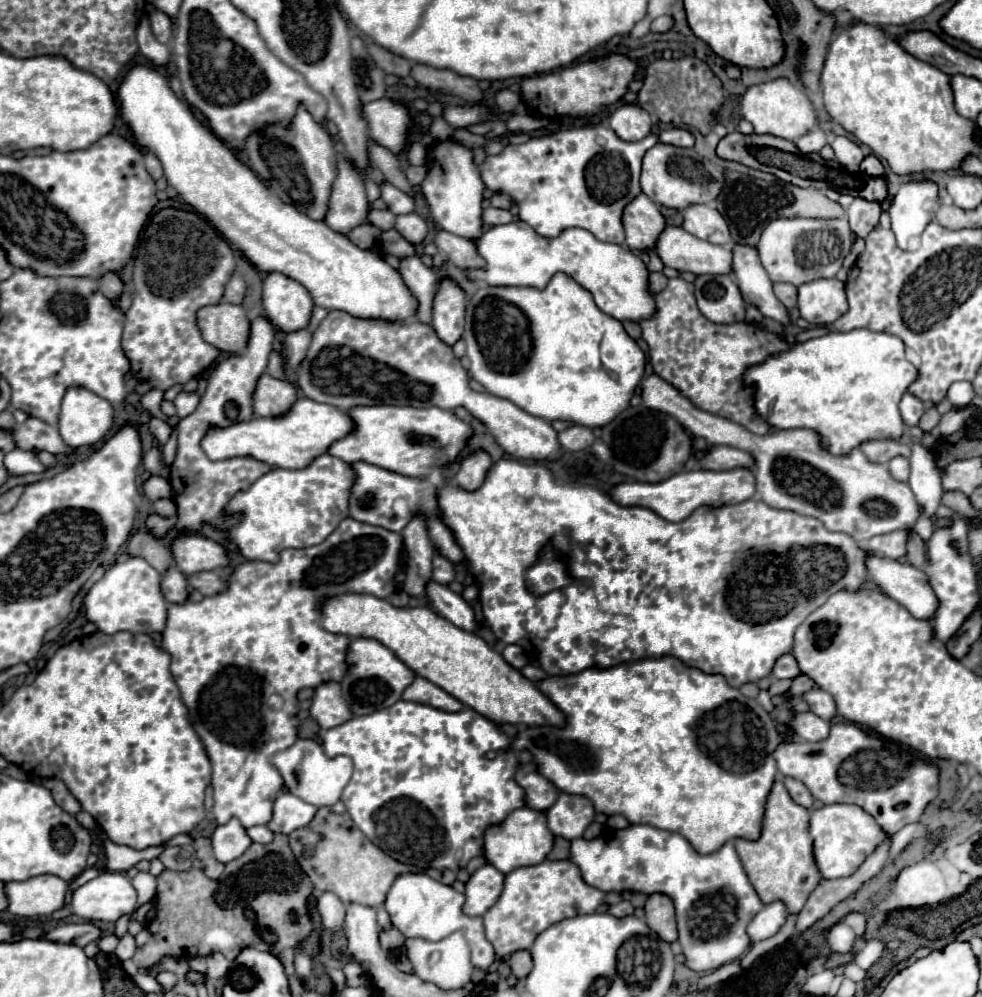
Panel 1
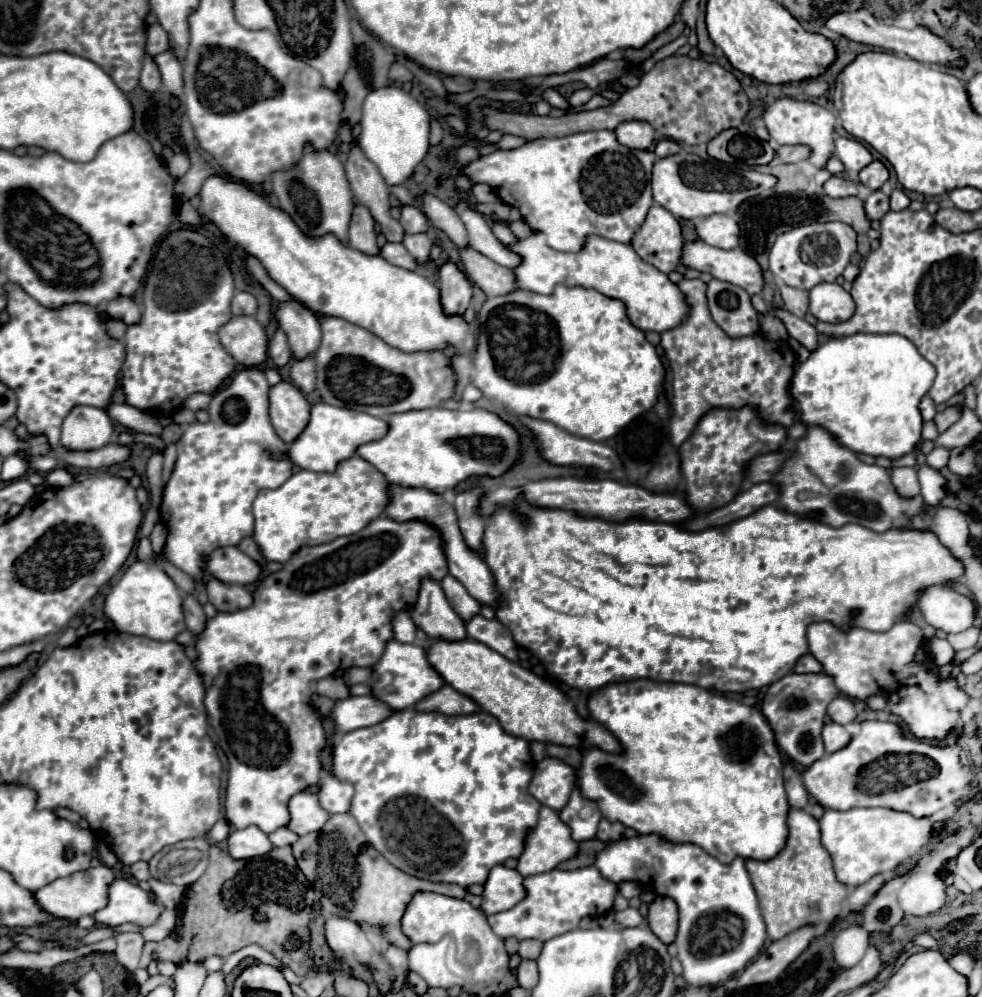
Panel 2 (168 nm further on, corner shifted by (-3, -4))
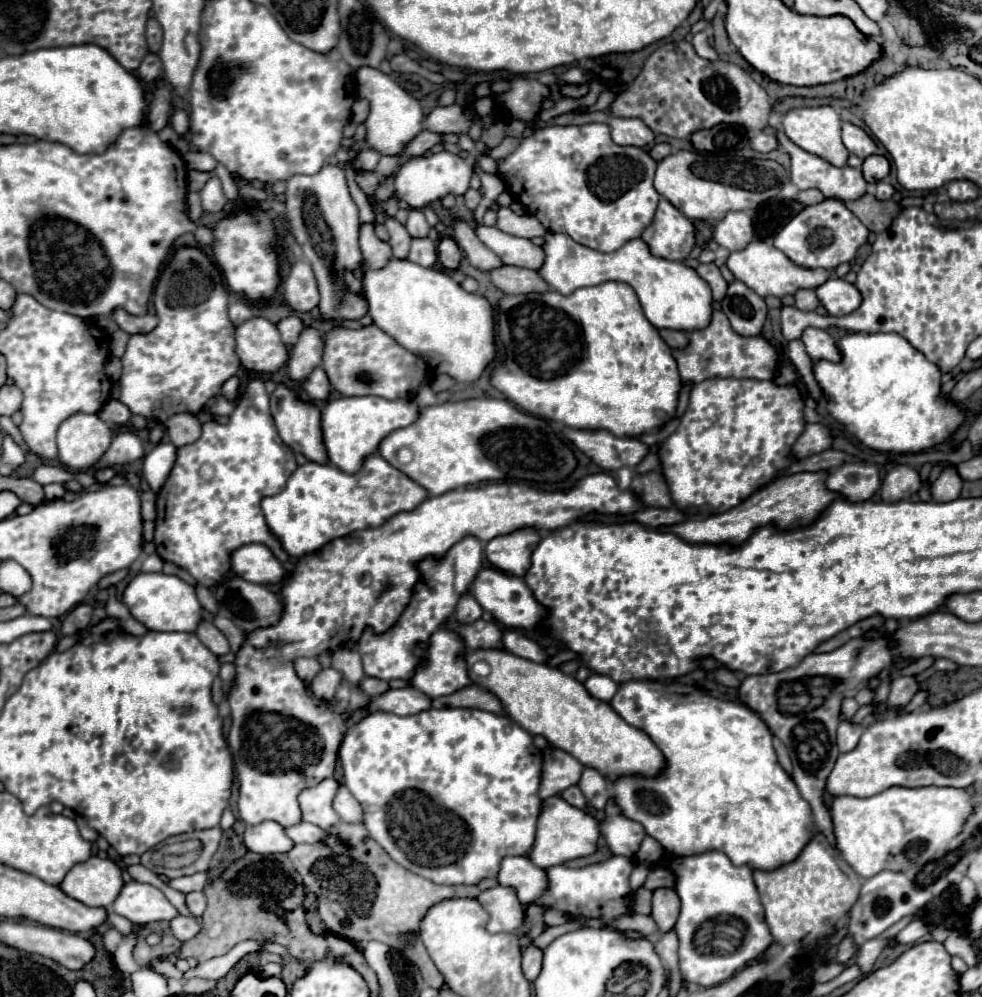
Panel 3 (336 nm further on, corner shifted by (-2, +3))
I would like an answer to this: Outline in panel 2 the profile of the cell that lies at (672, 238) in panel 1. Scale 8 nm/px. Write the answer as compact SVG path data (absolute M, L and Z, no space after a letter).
M702 240L688 242L682 250L682 264L700 272L710 272L714 278L744 288L750 296L760 294L764 276L760 264L742 248L720 250Z

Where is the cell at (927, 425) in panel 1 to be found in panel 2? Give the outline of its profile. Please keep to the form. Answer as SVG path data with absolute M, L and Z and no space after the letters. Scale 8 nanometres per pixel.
M948 406L942 412L938 412L936 418L934 418L936 420L936 426L938 426L938 432L948 430L960 416L962 416L962 410L958 406Z

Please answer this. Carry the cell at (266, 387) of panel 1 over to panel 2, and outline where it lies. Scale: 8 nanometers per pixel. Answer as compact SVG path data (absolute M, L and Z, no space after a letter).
M280 382L270 388L270 420L276 434L292 444L308 426L308 400L290 382Z

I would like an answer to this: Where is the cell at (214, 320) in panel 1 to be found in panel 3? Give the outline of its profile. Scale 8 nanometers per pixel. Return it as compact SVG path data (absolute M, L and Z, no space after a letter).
M253 317L235 327L235 353L241 365L257 373L275 373L287 361L287 347L267 319Z

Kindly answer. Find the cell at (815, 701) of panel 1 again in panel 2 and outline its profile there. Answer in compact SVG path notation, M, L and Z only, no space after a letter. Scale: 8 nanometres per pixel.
M836 696L828 706L828 716L838 724L848 724L856 720L856 706L848 698Z

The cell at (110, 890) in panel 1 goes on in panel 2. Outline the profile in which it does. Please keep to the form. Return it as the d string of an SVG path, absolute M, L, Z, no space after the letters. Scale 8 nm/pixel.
M118 878L110 886L108 896L110 896L108 906L94 914L96 922L104 926L118 926L130 922L140 928L146 928L156 924L164 910L164 906L154 902L142 886L122 878Z

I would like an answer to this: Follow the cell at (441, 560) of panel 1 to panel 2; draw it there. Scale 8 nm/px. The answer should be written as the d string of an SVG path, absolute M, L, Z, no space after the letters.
M446 576L442 582L440 582L448 602L452 604L454 612L462 618L462 620L468 620L468 616L476 616L480 614L480 604L466 592L466 588L452 576Z

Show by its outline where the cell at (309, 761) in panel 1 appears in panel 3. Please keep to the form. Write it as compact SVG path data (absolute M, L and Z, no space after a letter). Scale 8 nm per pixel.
M345 785L339 787L339 791L337 791L335 799L333 799L333 809L335 809L337 815L341 817L341 821L361 823L361 819L363 819L359 801L355 801L355 797L349 793L349 789L347 789Z

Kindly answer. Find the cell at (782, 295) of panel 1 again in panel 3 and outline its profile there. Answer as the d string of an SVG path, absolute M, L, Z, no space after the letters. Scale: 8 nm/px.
M799 289L795 293L795 307L801 311L815 311L815 307L819 305L817 295L813 289Z

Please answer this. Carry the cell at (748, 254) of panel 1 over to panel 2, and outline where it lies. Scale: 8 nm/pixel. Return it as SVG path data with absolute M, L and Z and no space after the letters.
M776 310L776 312L772 312L772 314L778 316L778 318L782 318L788 334L790 334L794 340L798 340L798 342L800 342L804 348L808 348L810 352L816 350L816 346L818 346L818 332L816 332L816 328L814 328L812 324L808 324L806 320L798 318L798 316L792 316L792 314L786 312L786 310Z

